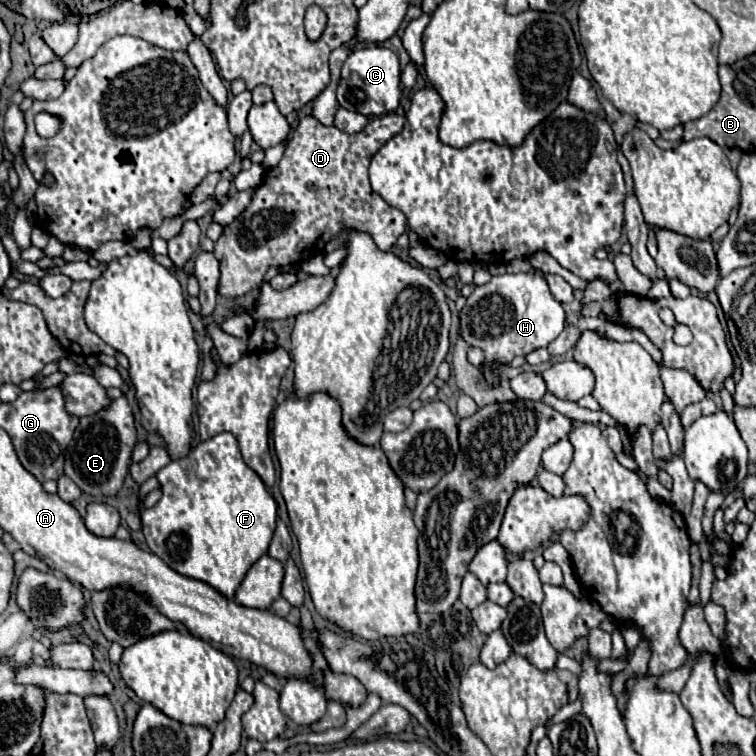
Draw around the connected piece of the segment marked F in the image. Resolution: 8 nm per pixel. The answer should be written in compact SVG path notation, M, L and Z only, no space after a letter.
M220 432L206 442L200 442L186 458L170 462L156 474L162 498L154 508L142 514L142 532L150 552L160 556L172 570L202 580L232 598L248 568L268 552L278 516L278 504L268 492L262 478L242 460L238 440L230 432Z

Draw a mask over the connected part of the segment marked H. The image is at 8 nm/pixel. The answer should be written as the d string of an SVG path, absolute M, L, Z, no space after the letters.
M540 270L492 276L484 286L476 286L460 312L460 334L476 348L486 352L486 364L510 364L514 356L546 348L564 328L566 316L562 304L550 294L548 282Z

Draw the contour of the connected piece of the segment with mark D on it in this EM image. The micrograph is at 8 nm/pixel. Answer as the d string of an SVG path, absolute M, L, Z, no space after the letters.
M386 114L372 118L370 124L358 134L344 134L336 126L324 126L312 116L300 116L298 126L292 130L288 148L276 168L264 172L262 184L254 190L250 206L224 228L222 236L216 240L214 256L220 262L220 286L218 294L224 298L238 298L264 284L264 274L270 266L302 264L308 258L324 250L324 236L328 228L328 238L340 234L342 230L366 232L372 236L376 246L384 252L392 250L398 236L406 232L406 218L400 210L388 206L370 186L368 166L372 156L404 128L406 118L398 114Z

